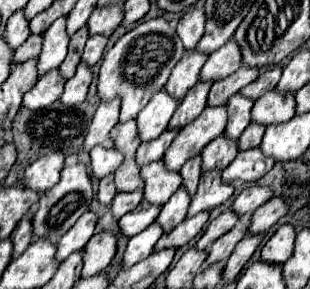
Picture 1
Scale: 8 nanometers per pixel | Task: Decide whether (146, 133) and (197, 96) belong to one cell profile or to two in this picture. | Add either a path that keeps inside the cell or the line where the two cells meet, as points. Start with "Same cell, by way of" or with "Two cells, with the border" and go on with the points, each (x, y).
Two cells, with the border (167, 129), (170, 119), (172, 118), (172, 115), (176, 112), (176, 109), (178, 109), (179, 107), (179, 100)

